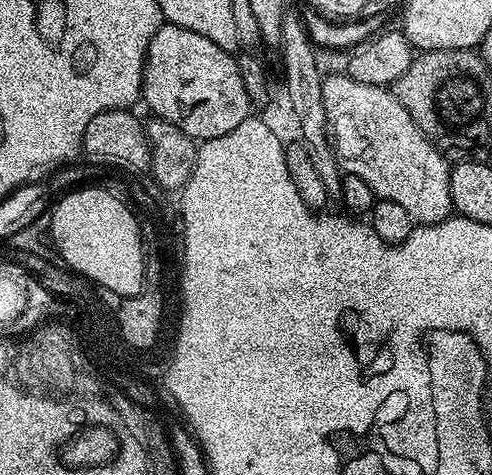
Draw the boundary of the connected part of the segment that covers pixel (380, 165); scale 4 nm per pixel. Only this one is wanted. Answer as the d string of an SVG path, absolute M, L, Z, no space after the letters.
M340 74L322 81L322 94L329 132L333 137L335 157L346 175L369 182L378 199L398 202L400 206L405 206L406 212L411 215L416 225L436 224L452 215L449 198L452 165L447 164L448 157L415 125L409 110L401 106L394 91L386 87L365 86L365 82L357 82L352 76Z

